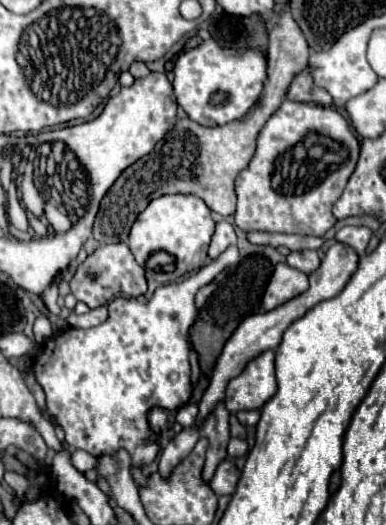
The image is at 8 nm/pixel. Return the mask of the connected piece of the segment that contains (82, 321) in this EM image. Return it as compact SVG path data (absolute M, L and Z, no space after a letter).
M98 307L98 309L92 309L90 313L86 315L76 315L76 313L70 313L68 317L68 323L72 327L94 327L94 325L100 325L108 319L108 307Z

